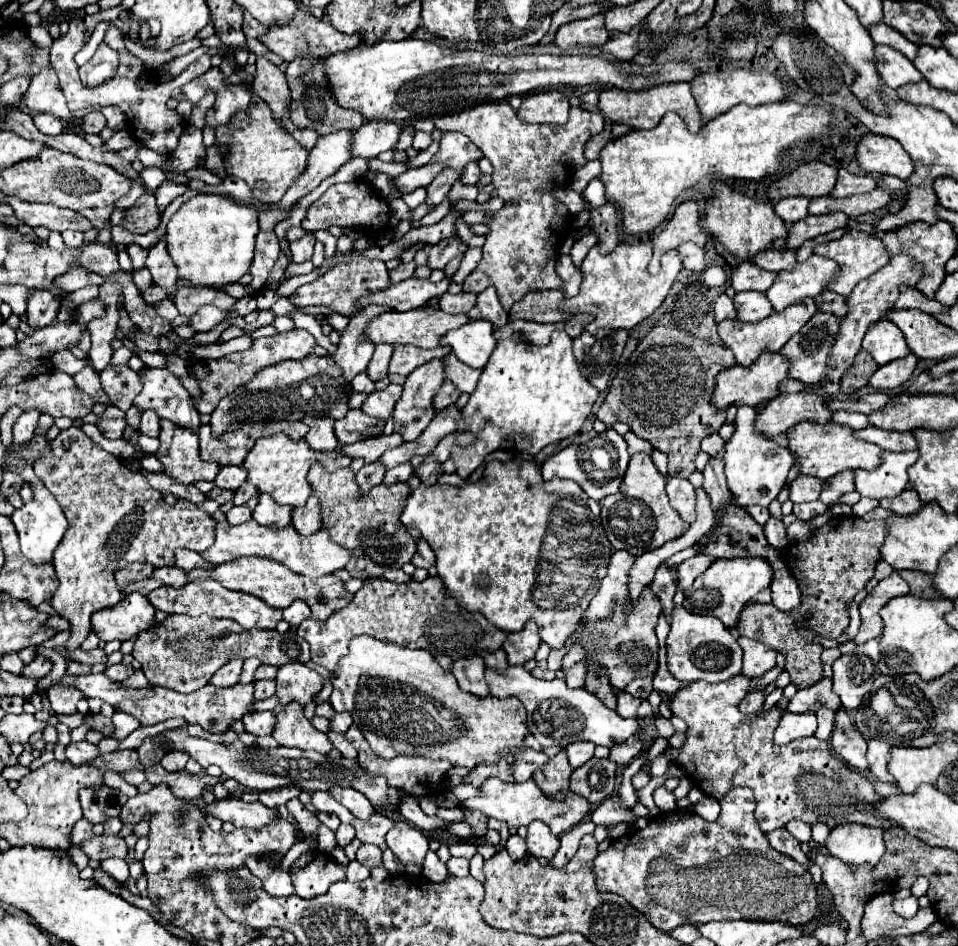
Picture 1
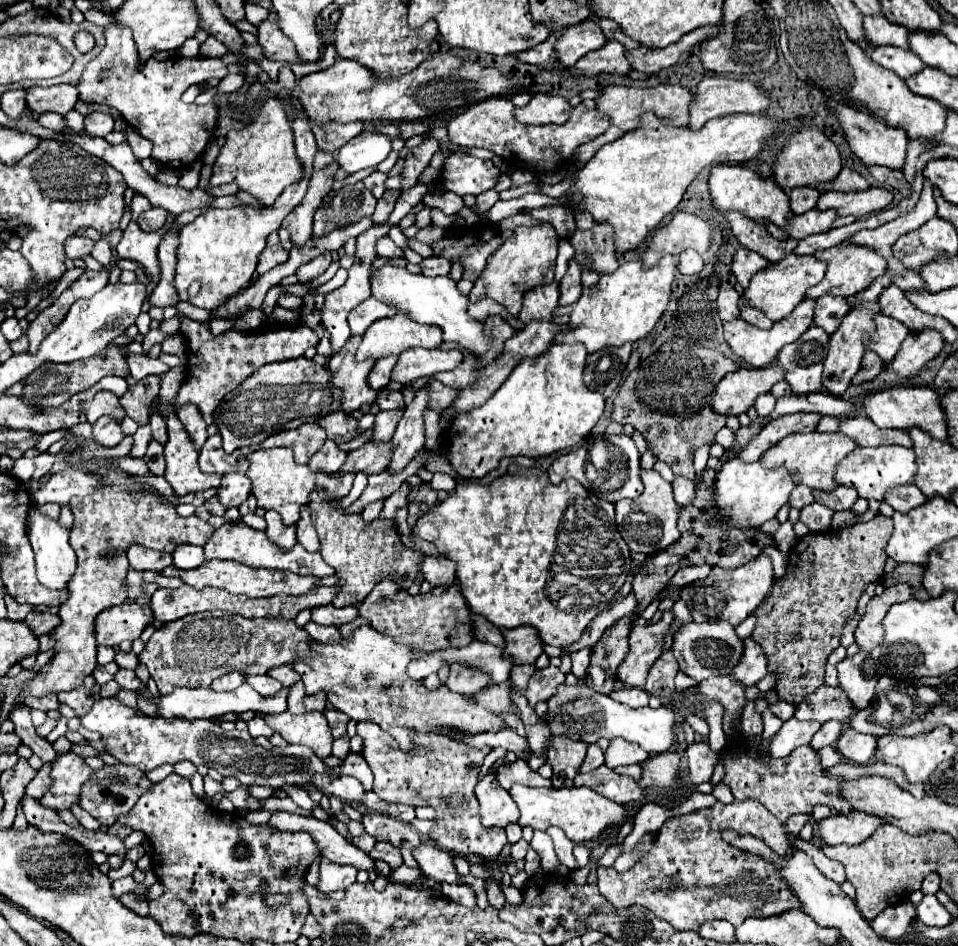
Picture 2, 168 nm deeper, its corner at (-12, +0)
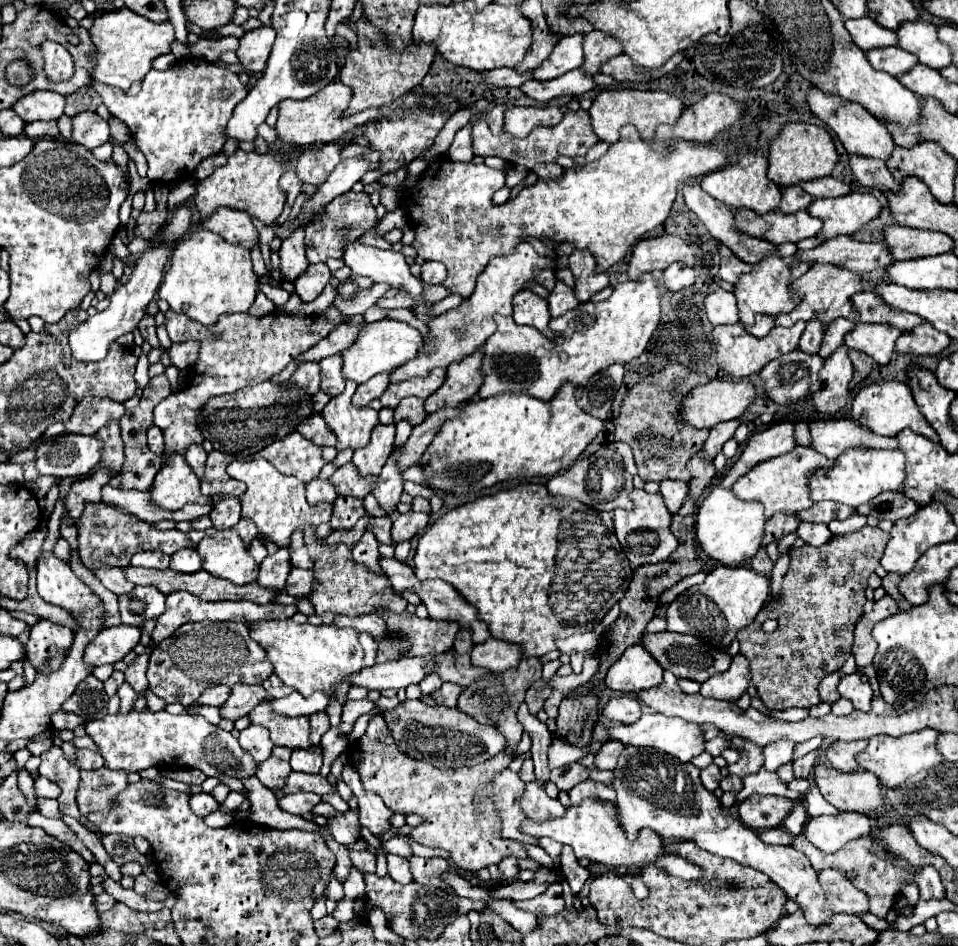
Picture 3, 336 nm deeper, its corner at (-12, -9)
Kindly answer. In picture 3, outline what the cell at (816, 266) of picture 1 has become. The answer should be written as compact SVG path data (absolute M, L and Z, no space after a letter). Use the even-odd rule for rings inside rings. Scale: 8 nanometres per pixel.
M768 256L766 260L760 260L754 264L752 272L742 274L738 278L738 284L734 284L734 296L738 300L738 316L740 324L750 326L754 314L768 314L778 316L780 312L790 312L800 298L796 294L788 292L790 288L790 264L780 256Z

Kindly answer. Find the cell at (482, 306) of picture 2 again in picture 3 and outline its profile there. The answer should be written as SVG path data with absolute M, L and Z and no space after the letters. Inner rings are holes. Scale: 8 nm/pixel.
M642 274L638 280L628 280L624 284L618 284L614 288L614 294L608 300L584 302L584 304L578 304L578 308L562 314L560 318L552 318L554 338L544 338L540 334L534 338L528 338L526 328L518 326L512 318L494 316L494 320L498 324L498 330L482 346L484 380L480 386L480 398L490 398L490 396L496 396L498 392L526 392L528 396L548 402L554 398L554 394L562 384L570 382L574 386L586 386L594 374L606 370L616 362L626 364L638 358L646 350L648 340L652 338L652 332L660 322L660 288L658 288L658 282L654 280L654 274ZM532 352L542 352L542 354L532 354ZM562 354L566 354L566 360L560 358Z

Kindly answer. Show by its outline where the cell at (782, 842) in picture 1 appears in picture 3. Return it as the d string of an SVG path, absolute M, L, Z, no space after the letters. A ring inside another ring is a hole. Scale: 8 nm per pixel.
M828 868L828 870L822 870L818 878L826 892L826 898L830 900L830 908L834 908L834 914L840 914L840 912L866 914L868 912L868 896L862 890L858 890L844 874Z

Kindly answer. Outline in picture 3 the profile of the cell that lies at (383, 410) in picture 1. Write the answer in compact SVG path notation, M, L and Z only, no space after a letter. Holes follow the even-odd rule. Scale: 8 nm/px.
M378 424L372 432L370 444L354 452L352 462L362 476L378 476L392 450L394 450L394 424L388 426Z

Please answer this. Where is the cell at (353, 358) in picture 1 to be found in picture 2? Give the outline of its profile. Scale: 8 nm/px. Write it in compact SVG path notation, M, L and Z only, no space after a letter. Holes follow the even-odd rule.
M352 335L328 363L334 373L332 385L344 393L342 409L360 409L362 405L372 405L376 399L376 391L366 383L366 377L374 367L374 359L364 359L358 363L358 359L354 359L358 343L362 343L362 335Z

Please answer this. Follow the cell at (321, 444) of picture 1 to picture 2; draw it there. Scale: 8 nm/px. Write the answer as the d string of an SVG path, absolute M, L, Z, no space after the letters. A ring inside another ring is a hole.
M326 439L326 443L312 455L312 459L310 459L308 465L314 471L334 473L334 471L340 471L344 459L346 459L346 451L342 451L332 439Z

